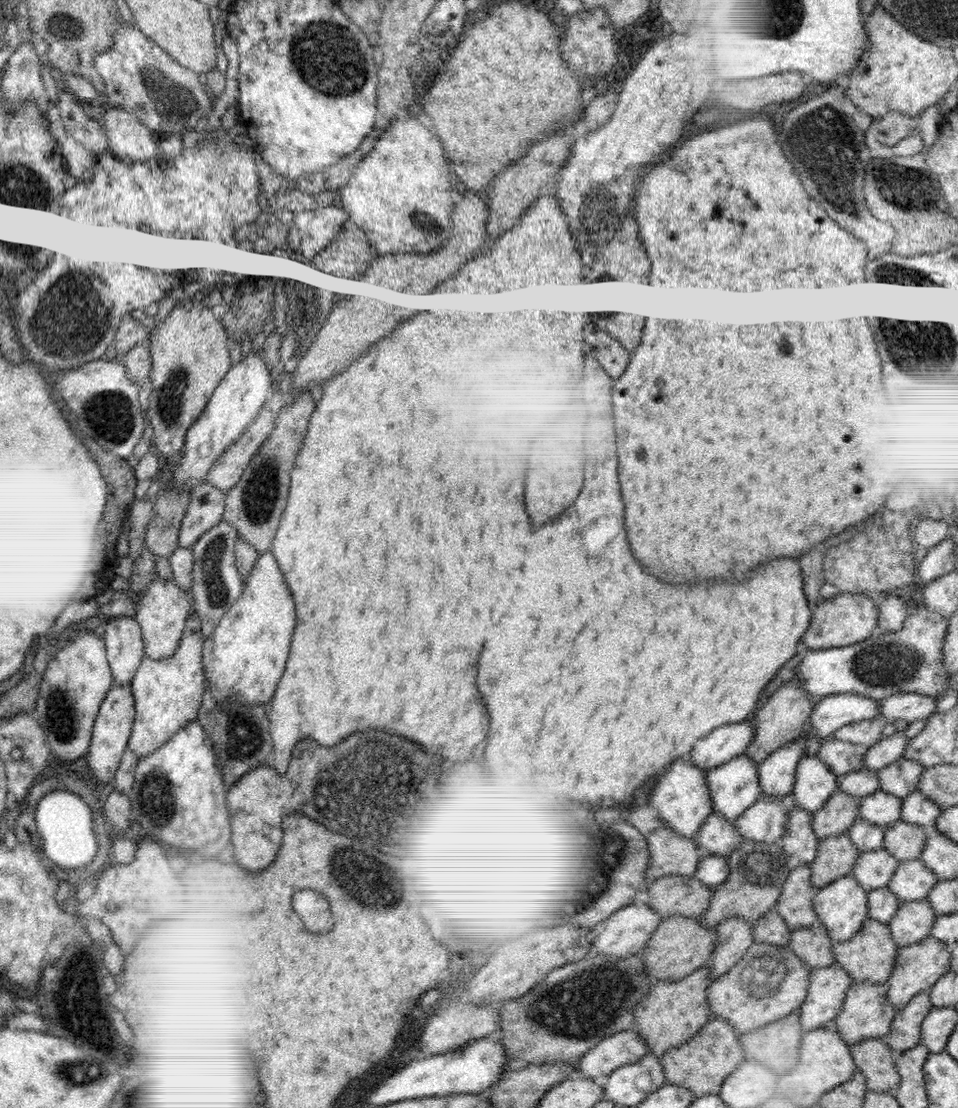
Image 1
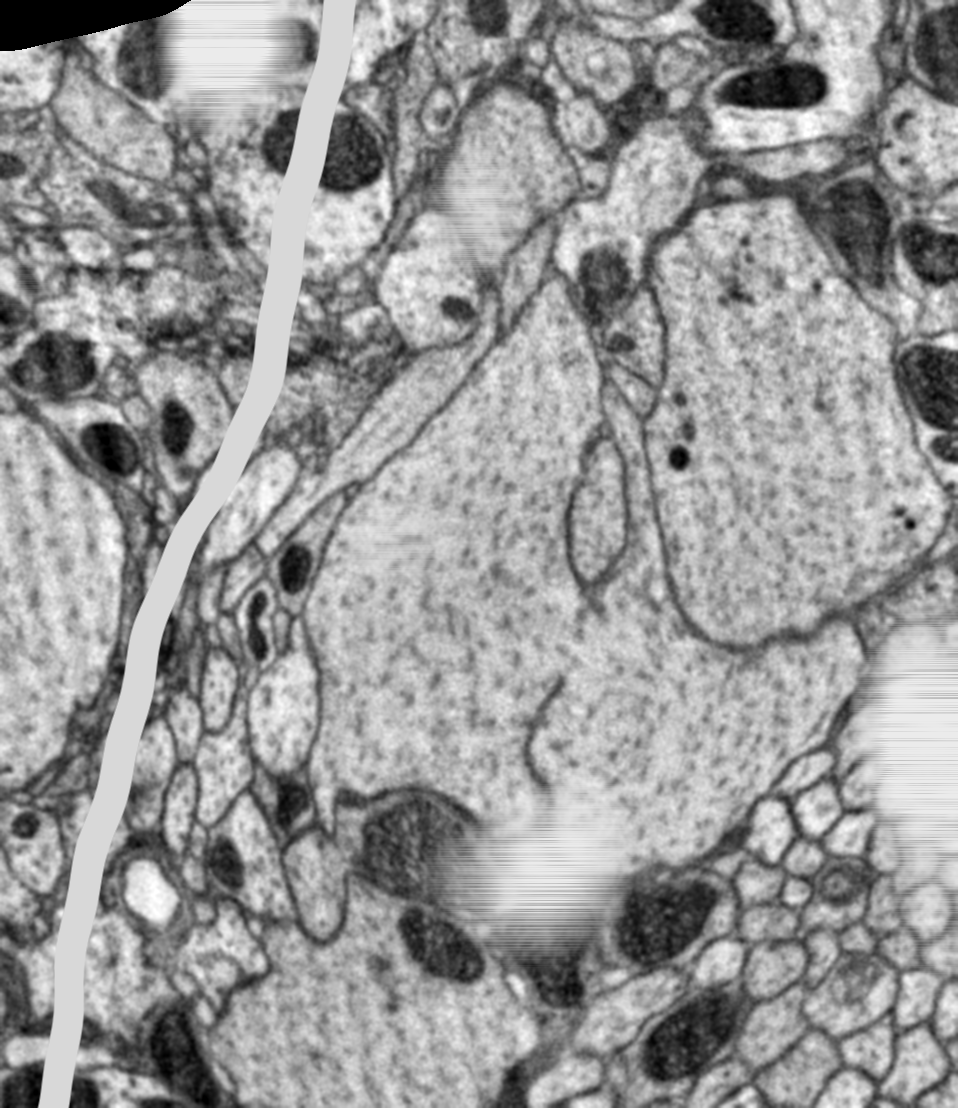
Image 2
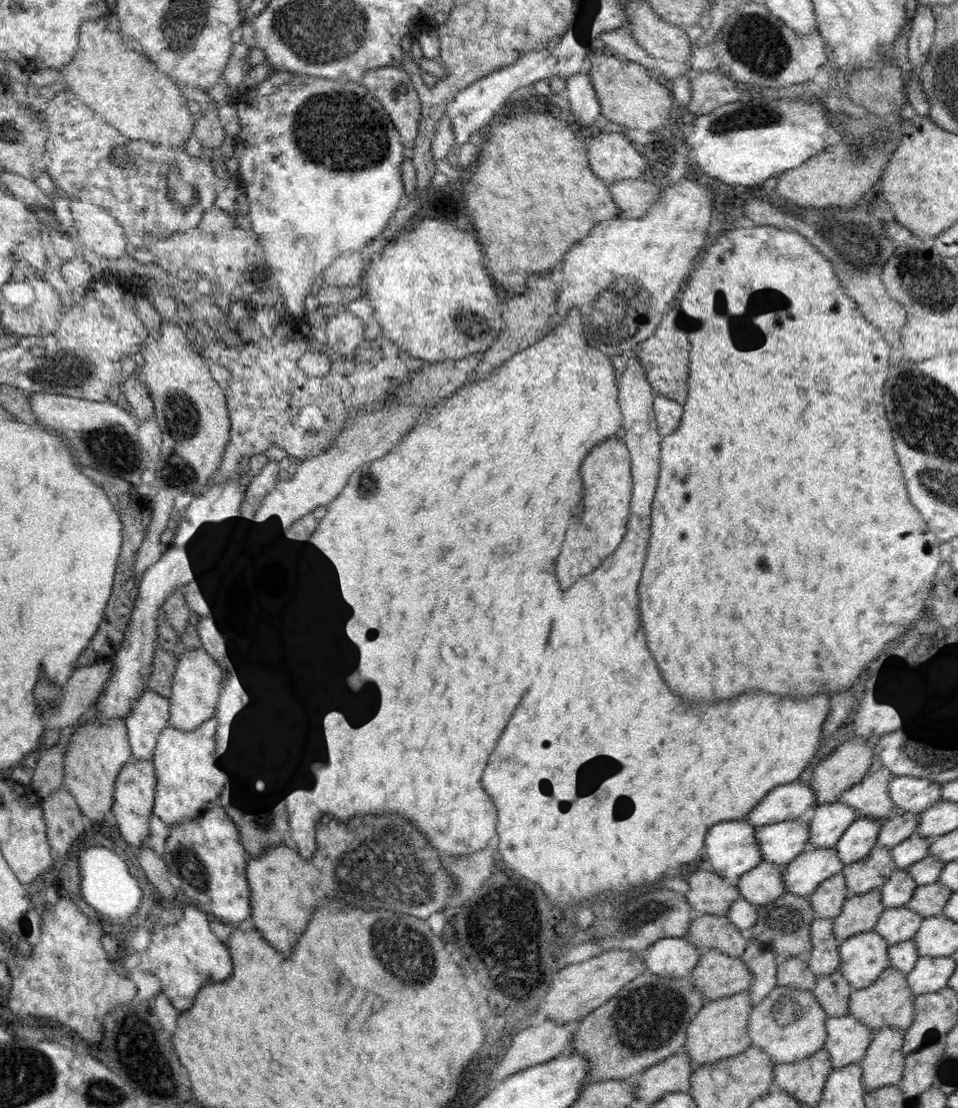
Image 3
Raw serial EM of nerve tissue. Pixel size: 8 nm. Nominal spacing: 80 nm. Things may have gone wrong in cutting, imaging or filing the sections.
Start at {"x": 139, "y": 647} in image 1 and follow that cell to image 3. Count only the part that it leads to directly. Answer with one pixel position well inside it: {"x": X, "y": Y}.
{"x": 150, "y": 717}

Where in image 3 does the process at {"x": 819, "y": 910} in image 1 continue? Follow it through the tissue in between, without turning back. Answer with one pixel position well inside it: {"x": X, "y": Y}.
{"x": 862, "y": 960}

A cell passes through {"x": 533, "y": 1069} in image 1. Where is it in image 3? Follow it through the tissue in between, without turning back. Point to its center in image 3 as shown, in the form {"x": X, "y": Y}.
{"x": 596, "y": 1104}

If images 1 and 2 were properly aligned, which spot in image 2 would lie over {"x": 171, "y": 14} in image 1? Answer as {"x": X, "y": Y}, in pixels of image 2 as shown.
{"x": 128, "y": 139}

